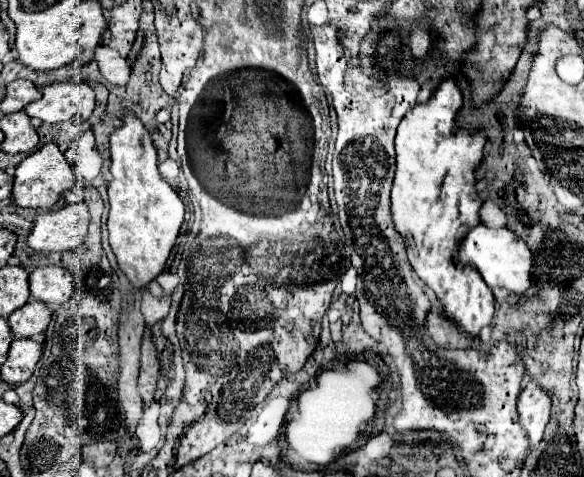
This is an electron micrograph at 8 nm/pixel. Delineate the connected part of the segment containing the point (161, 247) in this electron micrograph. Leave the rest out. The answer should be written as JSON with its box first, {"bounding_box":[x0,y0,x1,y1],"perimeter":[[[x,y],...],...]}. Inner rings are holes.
{"bounding_box":[107,110,183,288],"perimeter":[[[125,110],[121,116],[121,126],[109,136],[111,144],[111,182],[107,186],[109,194],[109,244],[117,258],[119,268],[131,280],[131,284],[143,288],[147,282],[157,278],[169,252],[175,244],[183,222],[183,202],[179,194],[159,176],[157,152],[145,124],[131,112]]]}

